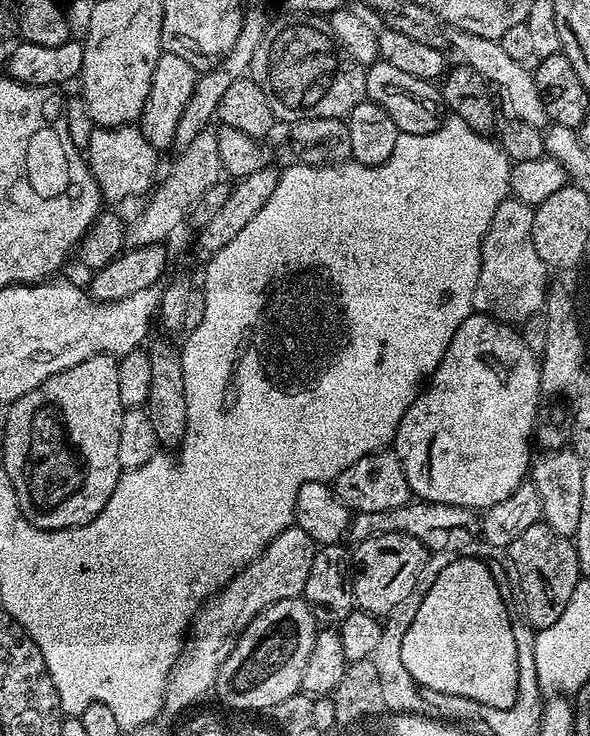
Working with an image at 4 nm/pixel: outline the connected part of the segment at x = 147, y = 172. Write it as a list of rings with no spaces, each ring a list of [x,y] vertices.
[[[136,126],[93,127],[86,149],[88,169],[105,201],[132,200],[140,195],[143,197],[158,180],[156,156],[158,156],[158,149],[150,146],[150,142],[146,142],[146,138]]]

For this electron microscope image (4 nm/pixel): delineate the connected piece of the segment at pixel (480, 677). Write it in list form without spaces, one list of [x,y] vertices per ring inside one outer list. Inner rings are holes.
[[[454,558],[434,578],[434,586],[422,598],[422,606],[402,638],[402,666],[429,693],[472,699],[497,711],[515,708],[518,653],[511,620],[495,574],[480,560]]]

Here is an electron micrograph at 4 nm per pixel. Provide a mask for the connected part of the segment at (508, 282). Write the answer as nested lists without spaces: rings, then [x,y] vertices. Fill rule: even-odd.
[[[509,198],[494,210],[494,218],[480,243],[480,273],[472,299],[472,307],[477,313],[516,326],[543,309],[544,297],[550,287],[550,268],[545,257],[534,250],[533,226],[534,208],[531,204]]]

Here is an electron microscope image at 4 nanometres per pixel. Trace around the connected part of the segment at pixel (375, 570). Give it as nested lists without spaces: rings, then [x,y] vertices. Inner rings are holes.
[[[401,532],[394,534],[378,534],[368,540],[359,541],[355,545],[356,557],[350,560],[352,593],[359,611],[370,612],[377,618],[387,616],[410,590],[414,590],[414,582],[418,578],[418,570],[422,570],[426,559],[426,549],[418,538],[410,538]]]

